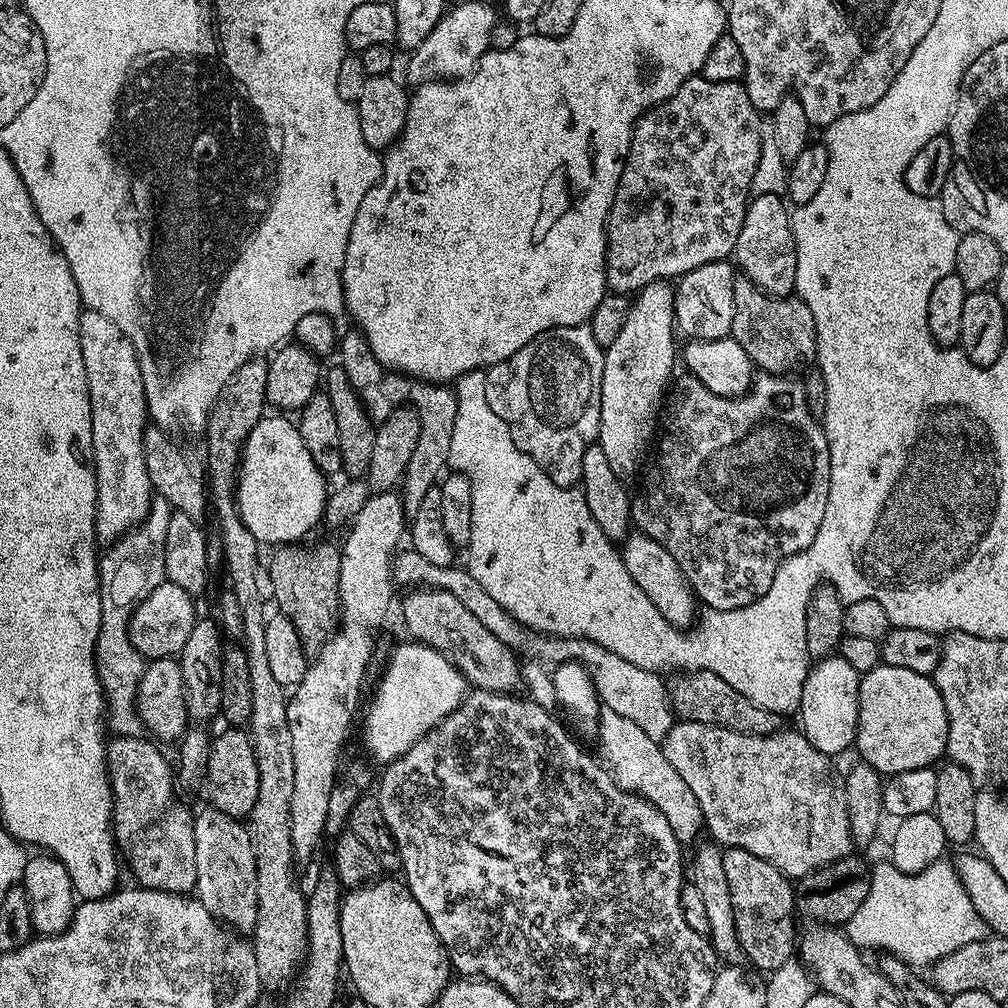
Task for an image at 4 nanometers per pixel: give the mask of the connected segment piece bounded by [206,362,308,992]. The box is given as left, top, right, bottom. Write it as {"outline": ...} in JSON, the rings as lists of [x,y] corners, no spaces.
{"outline":[[[249,362],[235,372],[231,382],[222,390],[222,394],[208,414],[206,484],[210,489],[211,511],[214,516],[216,512],[216,520],[220,523],[220,544],[224,547],[224,564],[232,575],[230,591],[238,598],[238,606],[242,606],[242,626],[244,627],[242,644],[250,662],[250,686],[252,687],[250,735],[252,743],[256,746],[256,761],[260,767],[260,793],[250,817],[252,842],[256,846],[256,881],[258,882],[258,918],[250,933],[250,943],[258,958],[261,985],[267,991],[269,988],[270,991],[276,992],[279,988],[287,989],[297,979],[304,957],[308,955],[308,901],[305,889],[302,890],[296,885],[295,868],[298,867],[298,861],[292,849],[290,836],[290,798],[294,794],[294,746],[290,746],[290,722],[286,722],[288,701],[285,688],[275,680],[274,674],[270,674],[270,661],[266,659],[266,630],[264,629],[266,611],[264,612],[264,604],[260,601],[260,588],[256,585],[256,575],[259,572],[261,575],[262,572],[262,560],[260,564],[262,548],[250,534],[250,530],[246,530],[246,526],[240,521],[240,511],[236,509],[236,477],[240,470],[240,457],[244,450],[244,443],[250,430],[254,430],[256,423],[264,419],[266,415],[264,395],[268,365],[264,362],[256,363],[260,362]]]}

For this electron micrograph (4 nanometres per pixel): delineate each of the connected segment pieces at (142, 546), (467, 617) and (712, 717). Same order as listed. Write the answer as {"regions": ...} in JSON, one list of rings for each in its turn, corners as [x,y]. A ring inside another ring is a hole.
{"regions":[[[[159,498],[153,499],[152,504],[148,507],[148,517],[141,524],[137,524],[132,531],[115,541],[105,551],[109,552],[105,556],[103,553],[98,560],[100,565],[101,622],[96,642],[96,673],[104,691],[107,727],[109,729],[120,728],[116,730],[126,736],[135,736],[142,728],[140,714],[136,710],[136,692],[140,689],[140,679],[146,667],[144,657],[138,654],[138,650],[134,650],[128,637],[128,619],[132,617],[132,611],[136,609],[137,604],[142,603],[166,579],[164,575],[164,543],[172,513],[172,507],[167,502]]],[[[418,588],[409,591],[407,595],[404,600],[404,624],[412,635],[409,637],[415,643],[438,650],[438,654],[445,656],[463,674],[473,689],[512,694],[521,687],[522,664],[521,661],[516,661],[517,653],[498,638],[494,638],[494,634],[486,630],[486,626],[482,626],[482,622],[478,622],[478,618],[474,618],[474,614],[470,614],[470,610],[462,606],[462,602],[458,602],[458,598],[454,598],[454,594],[441,588]]],[[[690,672],[676,674],[668,684],[668,696],[672,699],[673,713],[680,720],[693,720],[703,724],[713,724],[729,728],[742,734],[755,736],[772,736],[785,727],[785,717],[778,712],[771,712],[746,698],[746,694],[738,694],[730,682],[722,682],[718,674],[713,672]]]]}

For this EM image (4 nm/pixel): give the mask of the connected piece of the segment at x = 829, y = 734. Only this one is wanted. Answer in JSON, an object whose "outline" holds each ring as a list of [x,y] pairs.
{"outline":[[[831,656],[824,660],[817,661],[808,672],[804,680],[802,698],[798,709],[798,717],[802,725],[800,730],[804,737],[816,750],[829,758],[836,757],[849,750],[855,745],[857,732],[857,718],[860,710],[860,673],[858,673],[841,656]]]}

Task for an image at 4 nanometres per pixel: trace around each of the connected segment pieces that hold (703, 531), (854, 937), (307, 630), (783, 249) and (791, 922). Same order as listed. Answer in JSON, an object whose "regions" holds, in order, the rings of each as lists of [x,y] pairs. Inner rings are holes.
{"regions":[[[[691,374],[677,375],[666,396],[666,407],[662,412],[662,427],[658,432],[658,447],[655,449],[656,461],[644,480],[644,489],[632,496],[632,522],[639,531],[646,533],[654,542],[666,546],[670,554],[674,554],[674,562],[682,566],[682,574],[690,582],[697,601],[701,605],[722,610],[738,610],[742,606],[750,606],[774,582],[774,576],[780,564],[794,554],[806,550],[818,534],[818,526],[822,526],[822,518],[826,518],[826,502],[830,494],[830,446],[824,433],[824,425],[816,420],[807,406],[807,395],[804,385],[799,379],[788,374],[760,374],[753,379],[752,387],[742,396],[719,396],[706,386],[697,376]]],[[[941,858],[935,860],[935,862],[929,866],[926,870],[922,870],[918,874],[908,876],[902,870],[895,868],[891,862],[884,862],[877,868],[873,867],[870,872],[870,890],[866,894],[866,902],[862,902],[862,906],[858,906],[858,910],[854,914],[854,918],[850,918],[846,925],[846,935],[848,941],[855,944],[857,948],[861,950],[867,950],[867,948],[881,948],[881,953],[889,956],[897,956],[902,962],[911,964],[913,968],[917,970],[927,969],[929,966],[937,964],[938,961],[946,958],[947,955],[954,954],[956,950],[962,946],[970,946],[972,942],[978,942],[985,939],[986,925],[982,917],[978,914],[978,910],[971,906],[965,906],[963,908],[960,905],[960,896],[962,900],[962,885],[960,883],[960,875],[956,872],[956,865],[951,859]]],[[[320,544],[317,548],[280,546],[275,549],[272,561],[267,561],[266,576],[272,579],[272,592],[276,595],[279,615],[294,622],[298,638],[305,652],[316,654],[340,626],[340,548]]],[[[764,194],[749,199],[742,234],[738,234],[734,264],[766,294],[790,296],[795,293],[798,258],[792,233],[790,208],[784,196]]],[[[724,848],[722,867],[726,869],[726,883],[730,886],[730,902],[734,902],[734,918],[738,930],[740,951],[745,961],[749,960],[764,974],[778,970],[787,960],[793,959],[798,948],[798,931],[796,932],[796,916],[798,917],[798,892],[793,881],[780,872],[768,860],[758,858],[758,854],[750,854],[750,850]]]]}

